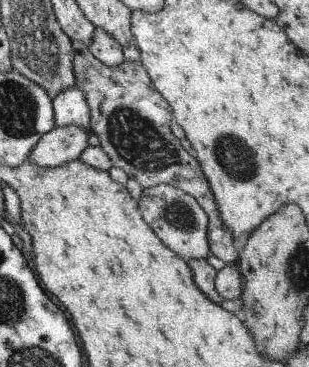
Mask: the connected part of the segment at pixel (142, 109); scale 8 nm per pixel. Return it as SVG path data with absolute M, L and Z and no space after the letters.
M71 40L70 43L73 49L72 73L74 74L74 85L81 89L89 109L89 131L93 132L99 139L99 146L107 154L111 166L121 169L127 175L127 178L135 180L142 190L165 183L178 187L181 192L193 197L193 200L197 201L197 204L203 209L208 220L206 232L208 251L224 264L235 264L240 242L232 237L232 234L222 223L208 182L205 180L195 157L184 151L178 143L178 139L171 134L169 126L172 113L169 105L153 88L140 61L123 61L116 67L108 67L93 58L87 44L76 40Z

